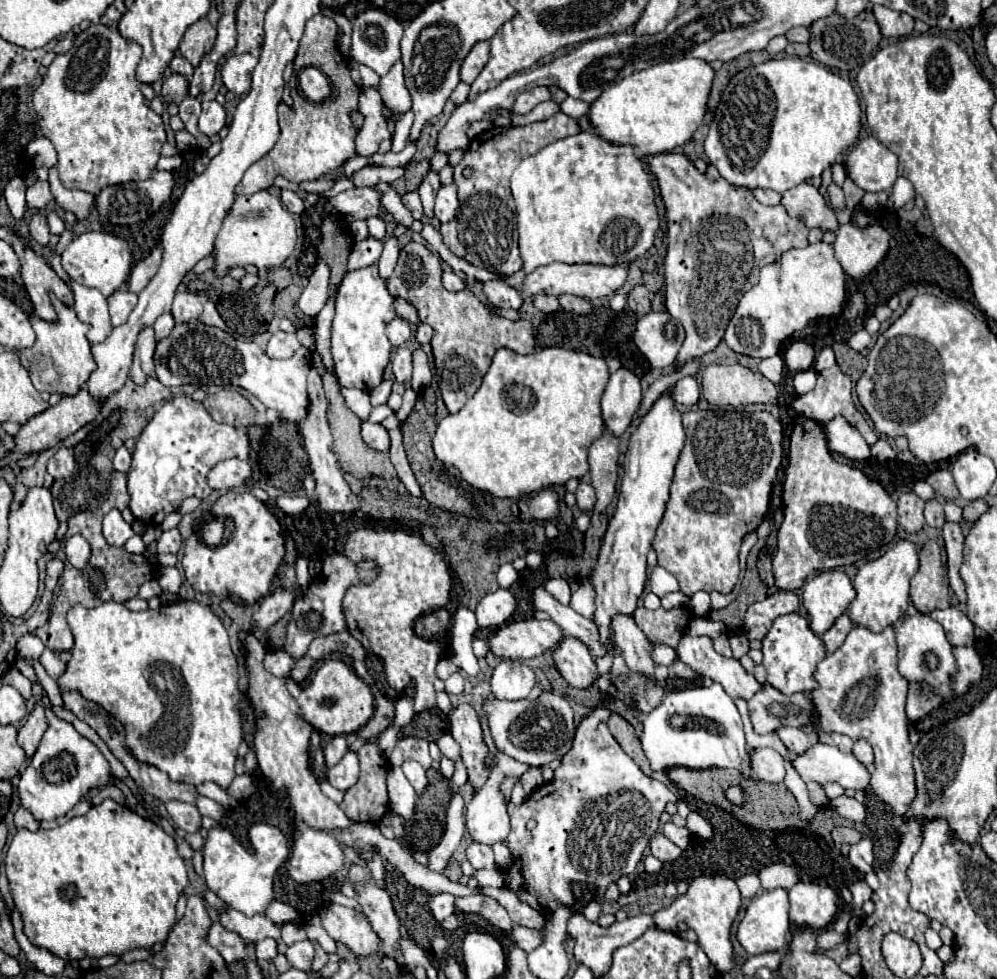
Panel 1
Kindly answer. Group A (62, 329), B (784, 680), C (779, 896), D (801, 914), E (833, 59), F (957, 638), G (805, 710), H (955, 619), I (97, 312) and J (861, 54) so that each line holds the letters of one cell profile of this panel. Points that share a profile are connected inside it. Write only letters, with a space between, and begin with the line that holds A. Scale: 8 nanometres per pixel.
A
B
C
D
E J
F H
G
I

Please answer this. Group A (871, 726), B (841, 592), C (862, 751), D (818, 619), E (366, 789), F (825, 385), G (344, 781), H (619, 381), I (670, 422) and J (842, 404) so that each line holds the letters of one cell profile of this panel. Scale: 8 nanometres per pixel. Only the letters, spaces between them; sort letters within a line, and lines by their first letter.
A
B D
C
E
F J
G
H
I

